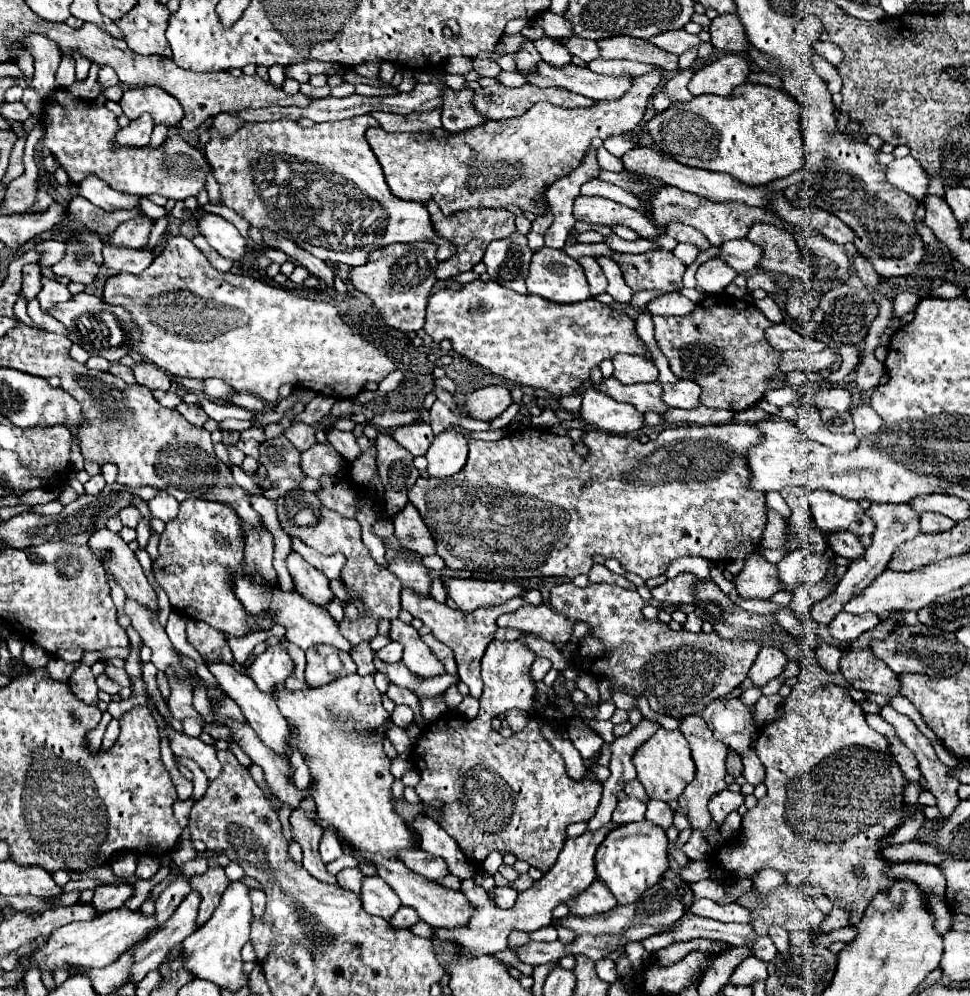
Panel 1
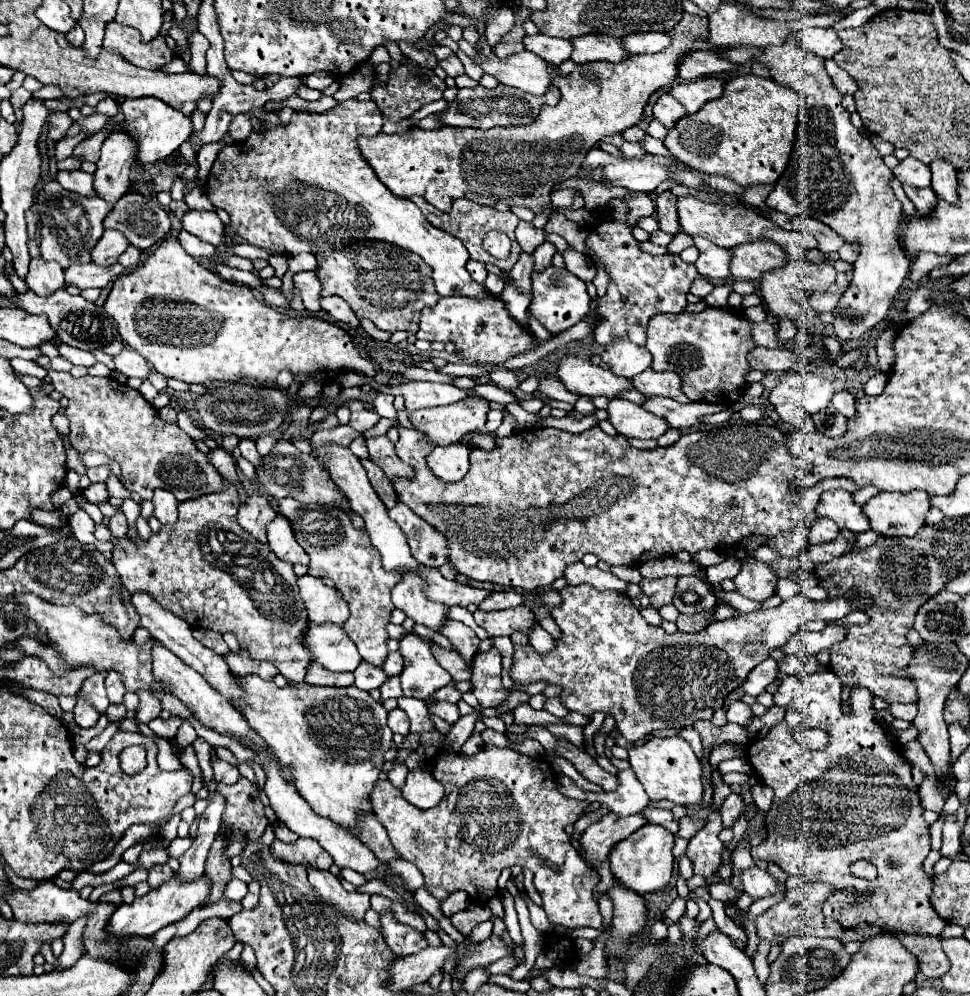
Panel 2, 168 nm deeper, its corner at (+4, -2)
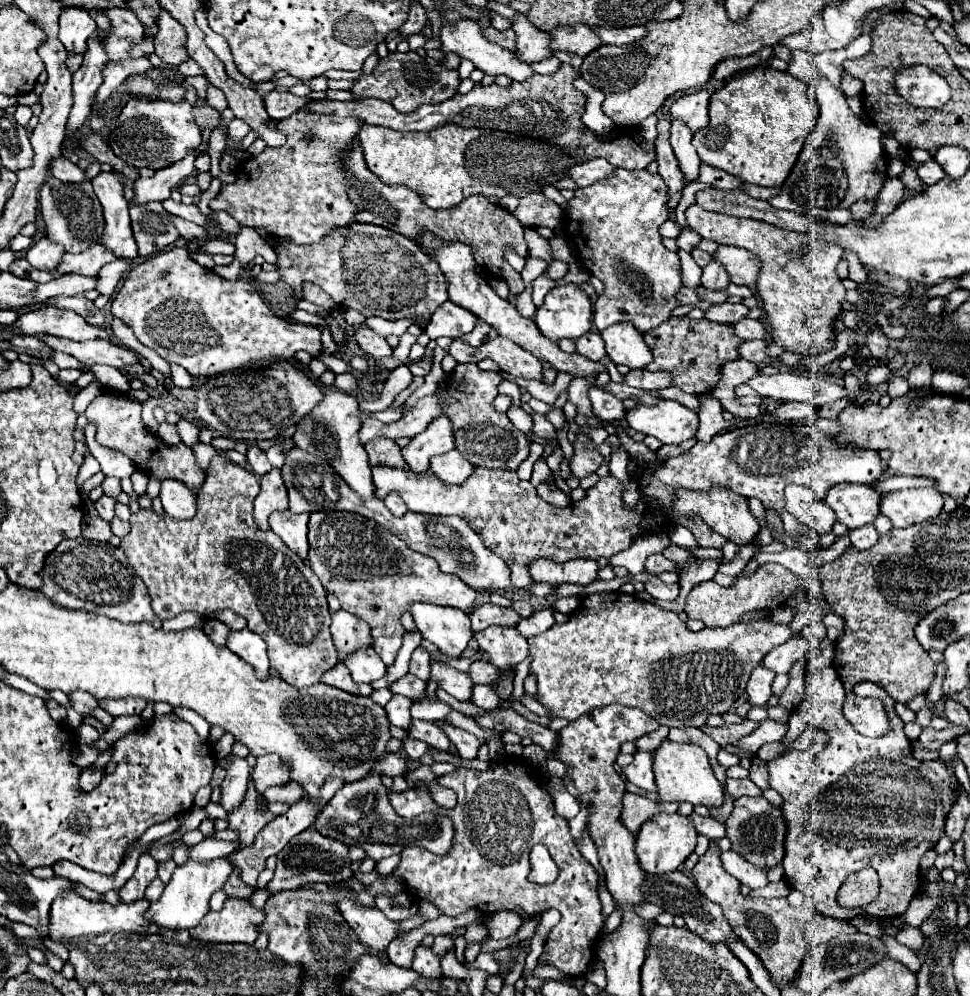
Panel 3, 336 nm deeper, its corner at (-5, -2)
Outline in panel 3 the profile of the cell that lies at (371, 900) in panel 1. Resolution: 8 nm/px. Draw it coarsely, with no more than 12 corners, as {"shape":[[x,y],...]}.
{"shape":[[418,945],[414,971],[426,979],[440,979],[440,959]]}

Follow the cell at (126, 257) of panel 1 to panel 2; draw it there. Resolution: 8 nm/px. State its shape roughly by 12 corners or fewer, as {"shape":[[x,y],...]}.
{"shape":[[97,263],[71,265],[65,281],[103,289],[125,267],[97,267]]}

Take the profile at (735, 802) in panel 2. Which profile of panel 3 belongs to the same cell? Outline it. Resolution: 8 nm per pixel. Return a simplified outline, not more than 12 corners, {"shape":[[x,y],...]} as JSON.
{"shape":[[740,797],[732,851],[768,871],[784,859],[786,821],[764,797]]}

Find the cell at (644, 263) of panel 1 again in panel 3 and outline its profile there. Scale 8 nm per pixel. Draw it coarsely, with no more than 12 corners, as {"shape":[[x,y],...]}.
{"shape":[[616,169],[564,217],[604,283],[598,331],[646,333],[678,307],[680,259],[662,245],[666,183]]}

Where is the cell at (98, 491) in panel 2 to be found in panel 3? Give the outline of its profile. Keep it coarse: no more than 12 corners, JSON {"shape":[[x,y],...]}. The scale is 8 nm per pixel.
{"shape":[[102,495],[96,511],[104,521],[114,517],[114,497]]}

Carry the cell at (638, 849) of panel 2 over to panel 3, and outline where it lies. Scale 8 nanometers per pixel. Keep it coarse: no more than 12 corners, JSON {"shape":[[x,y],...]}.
{"shape":[[662,813],[640,827],[636,855],[652,875],[694,853],[690,819]]}

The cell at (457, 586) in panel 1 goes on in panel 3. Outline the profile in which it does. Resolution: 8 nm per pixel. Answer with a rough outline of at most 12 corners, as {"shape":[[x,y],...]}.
{"shape":[[310,513],[310,569],[394,663],[410,603],[476,591],[392,531]]}

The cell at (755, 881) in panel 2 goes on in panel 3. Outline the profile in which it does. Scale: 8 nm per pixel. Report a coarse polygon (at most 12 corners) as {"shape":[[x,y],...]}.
{"shape":[[734,851],[720,853],[724,869],[752,889],[768,885],[766,871]]}

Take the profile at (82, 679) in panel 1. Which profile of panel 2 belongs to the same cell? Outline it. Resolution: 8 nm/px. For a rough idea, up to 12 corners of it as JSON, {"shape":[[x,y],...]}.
{"shape":[[77,695],[73,713],[79,727],[93,727],[99,713]]}

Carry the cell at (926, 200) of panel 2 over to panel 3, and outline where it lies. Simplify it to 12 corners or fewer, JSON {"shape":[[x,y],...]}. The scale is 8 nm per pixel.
{"shape":[[904,165],[900,181],[908,189],[922,191],[916,171]]}

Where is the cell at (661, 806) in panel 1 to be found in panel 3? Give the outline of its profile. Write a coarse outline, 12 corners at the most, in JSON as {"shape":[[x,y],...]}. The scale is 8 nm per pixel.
{"shape":[[692,813],[696,831],[718,841],[724,837],[724,825],[712,817]]}

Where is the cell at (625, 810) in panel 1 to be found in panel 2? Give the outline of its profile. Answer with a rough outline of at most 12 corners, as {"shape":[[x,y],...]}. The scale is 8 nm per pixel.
{"shape":[[631,769],[619,771],[613,793],[583,790],[565,775],[559,791],[571,799],[599,802],[619,817],[649,805]]}

